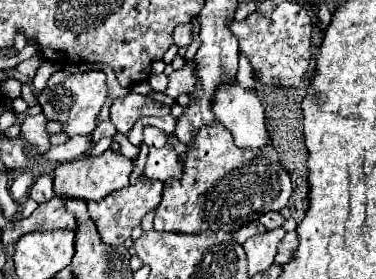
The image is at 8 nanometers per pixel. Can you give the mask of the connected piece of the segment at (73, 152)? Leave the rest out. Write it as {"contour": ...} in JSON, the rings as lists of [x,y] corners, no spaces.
{"contour":[[[72,137],[68,139],[64,145],[54,147],[52,151],[44,153],[44,157],[52,163],[64,163],[64,161],[72,161],[84,155],[84,151],[90,145],[90,137]]]}

